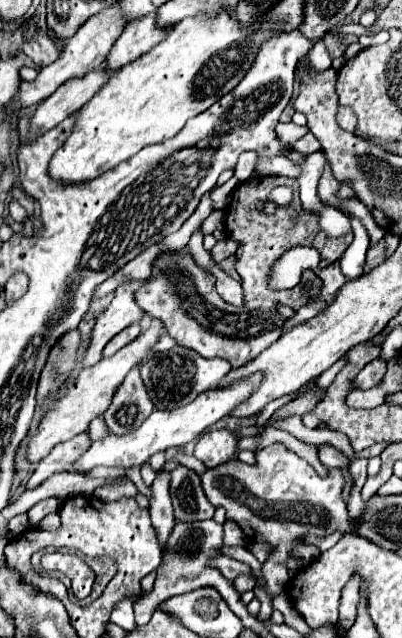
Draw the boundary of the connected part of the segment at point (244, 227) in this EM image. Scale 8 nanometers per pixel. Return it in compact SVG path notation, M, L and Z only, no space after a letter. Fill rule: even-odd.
M258 175L258 177L250 177L250 179L246 179L246 181L242 181L238 185L238 189L232 195L232 203L228 207L228 213L226 213L226 233L228 233L228 237L240 241L240 249L236 251L236 257L238 257L236 271L242 277L244 299L246 299L246 307L248 309L272 309L276 303L282 303L282 305L288 305L288 307L297 311L300 307L306 305L310 299L316 299L320 295L320 291L322 291L322 279L312 269L305 270L302 273L301 282L292 289L278 290L272 289L268 285L268 281L270 281L270 267L274 265L276 259L280 259L282 253L290 251L292 247L306 245L306 247L318 249L320 251L320 257L322 257L322 267L328 267L352 243L352 233L348 233L344 237L338 237L338 239L326 237L320 231L318 219L316 219L315 214L310 215L310 213L304 213L302 211L302 205L300 205L300 199L298 199L296 181L290 179L290 177L274 177L274 175L262 177L262 175ZM278 185L288 185L288 187L294 189L294 197L292 197L292 203L290 205L280 207L280 205L268 201L270 191L274 187L278 187ZM260 199L266 201L264 211L258 211L256 209L256 203ZM308 282L311 283L312 291L304 295L301 292L301 288L304 283Z

